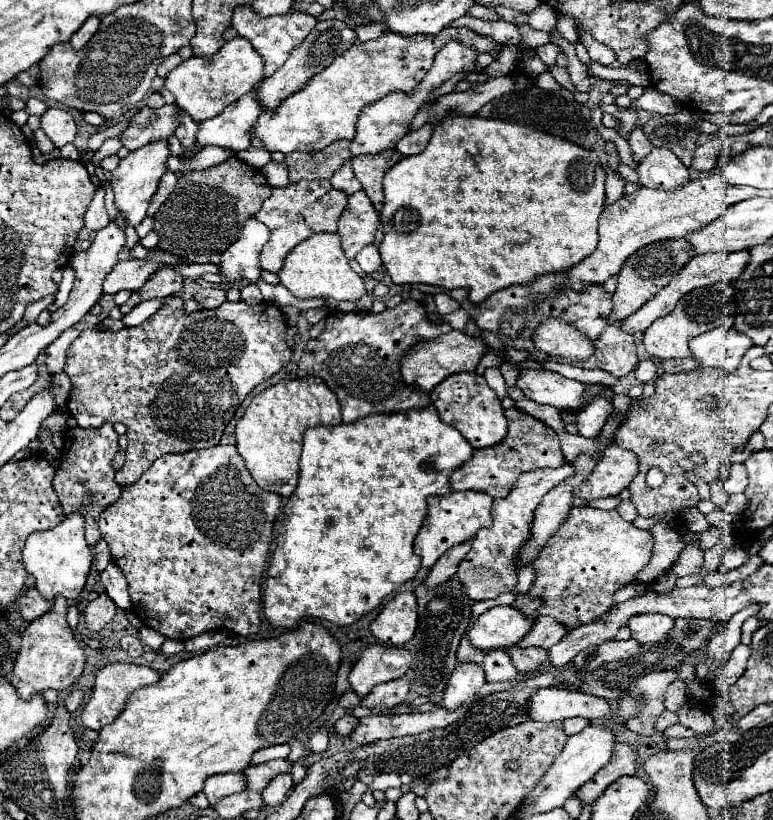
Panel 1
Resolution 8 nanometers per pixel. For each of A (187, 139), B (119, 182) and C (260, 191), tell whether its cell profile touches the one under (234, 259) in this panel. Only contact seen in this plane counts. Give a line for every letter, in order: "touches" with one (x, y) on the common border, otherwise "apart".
A: apart
B: apart
C: touches (239, 235)

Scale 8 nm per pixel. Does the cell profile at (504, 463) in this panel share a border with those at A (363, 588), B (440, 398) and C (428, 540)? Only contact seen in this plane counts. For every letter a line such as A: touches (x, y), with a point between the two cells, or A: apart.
A: touches (458, 468)
B: touches (503, 439)
C: touches (475, 490)

